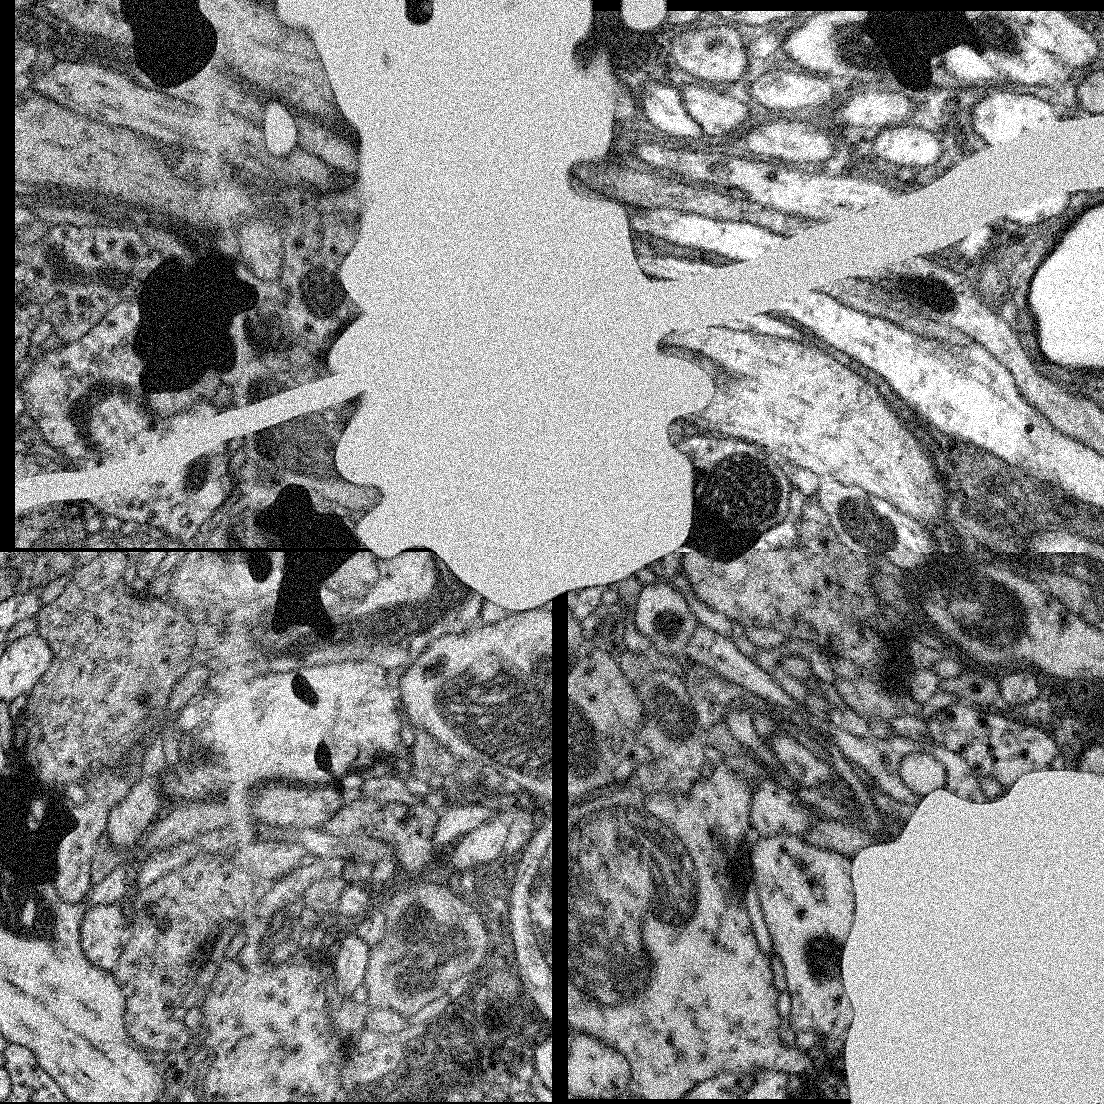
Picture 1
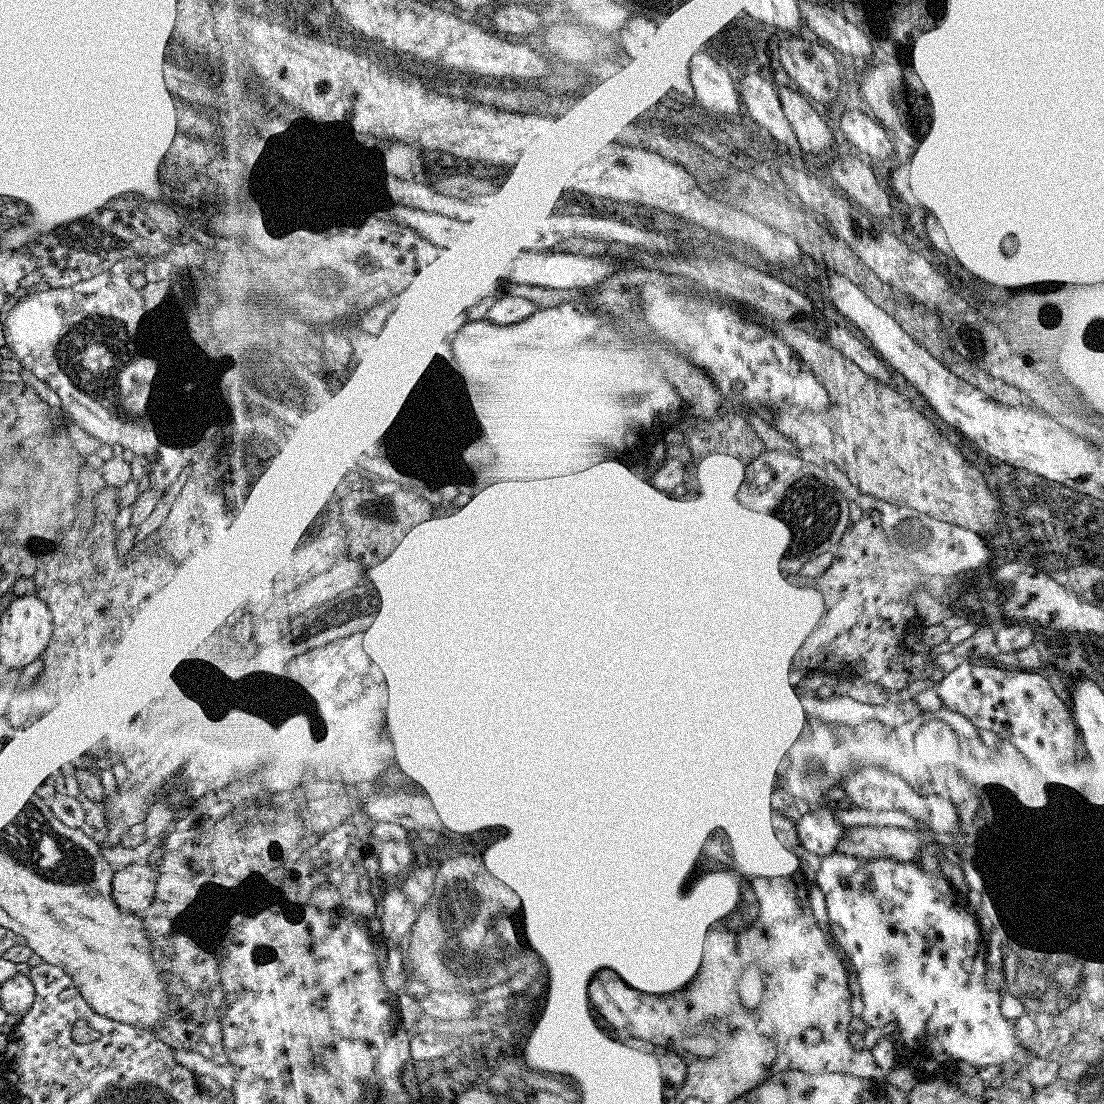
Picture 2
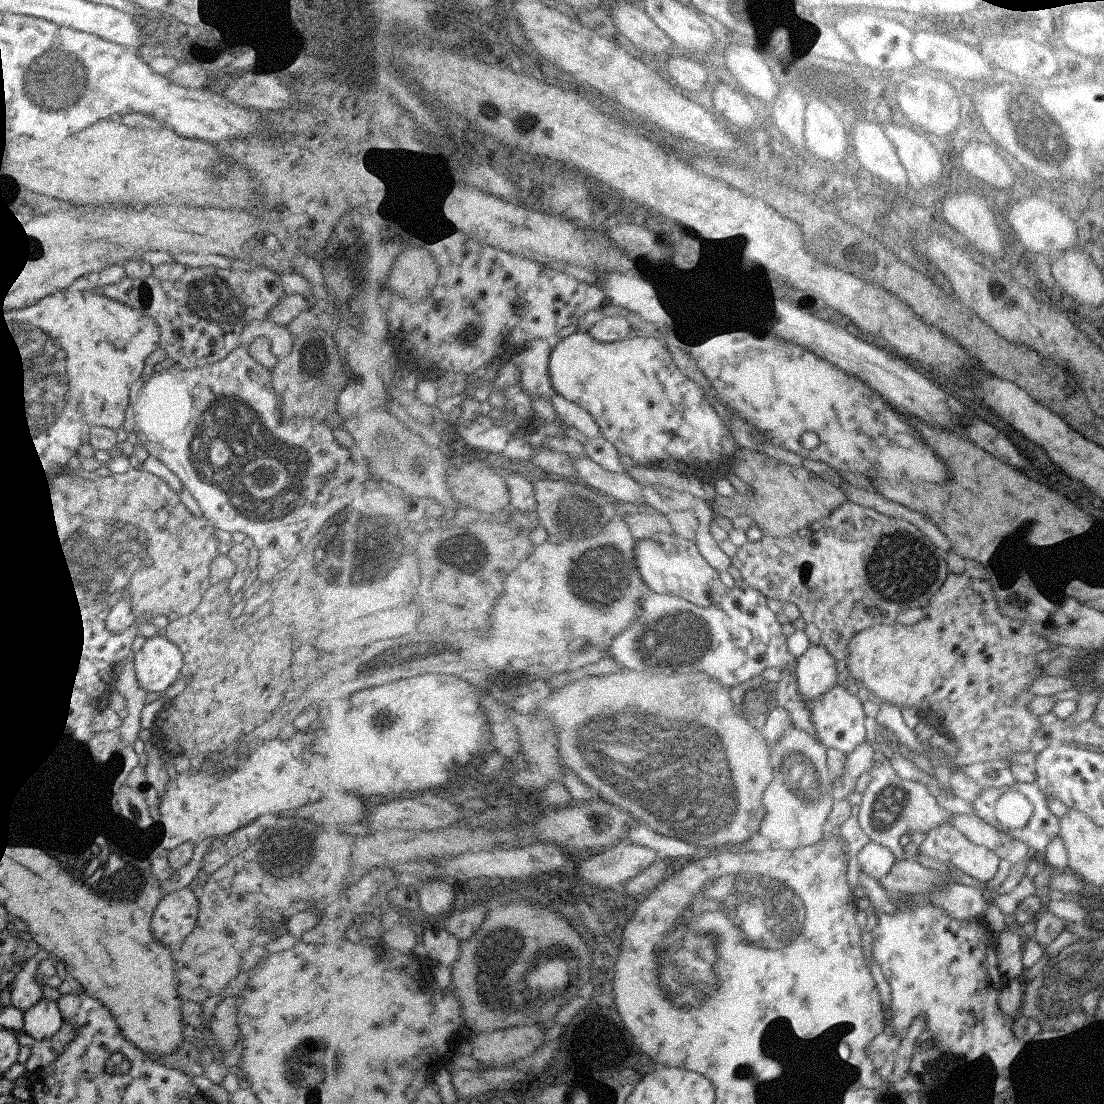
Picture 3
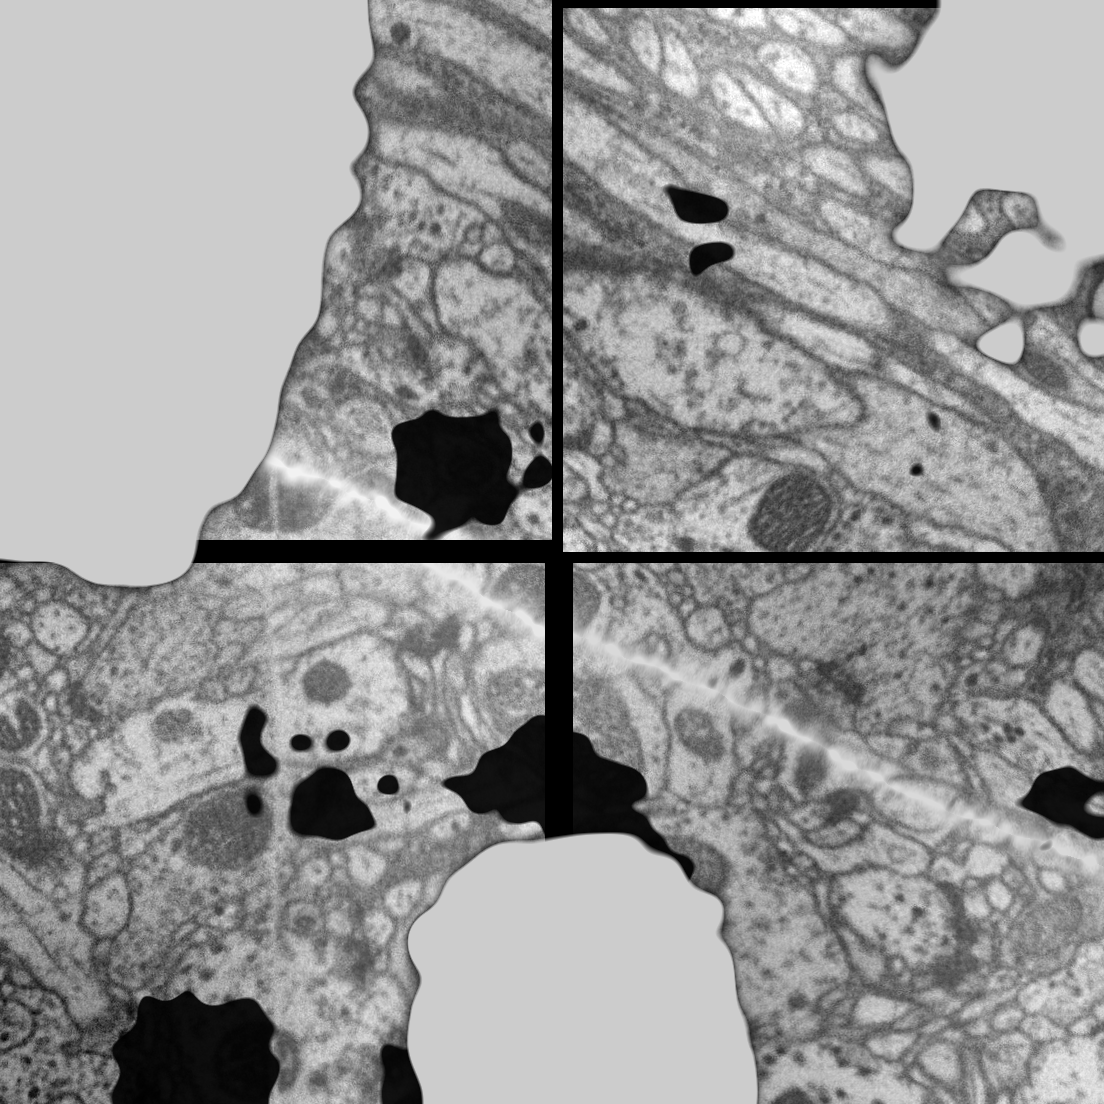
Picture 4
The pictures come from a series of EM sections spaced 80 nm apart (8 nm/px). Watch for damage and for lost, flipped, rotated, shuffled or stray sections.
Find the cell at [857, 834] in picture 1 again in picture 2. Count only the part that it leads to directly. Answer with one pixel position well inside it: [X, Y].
[867, 843]

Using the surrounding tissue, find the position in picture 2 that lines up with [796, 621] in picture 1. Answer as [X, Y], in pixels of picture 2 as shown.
[822, 653]

